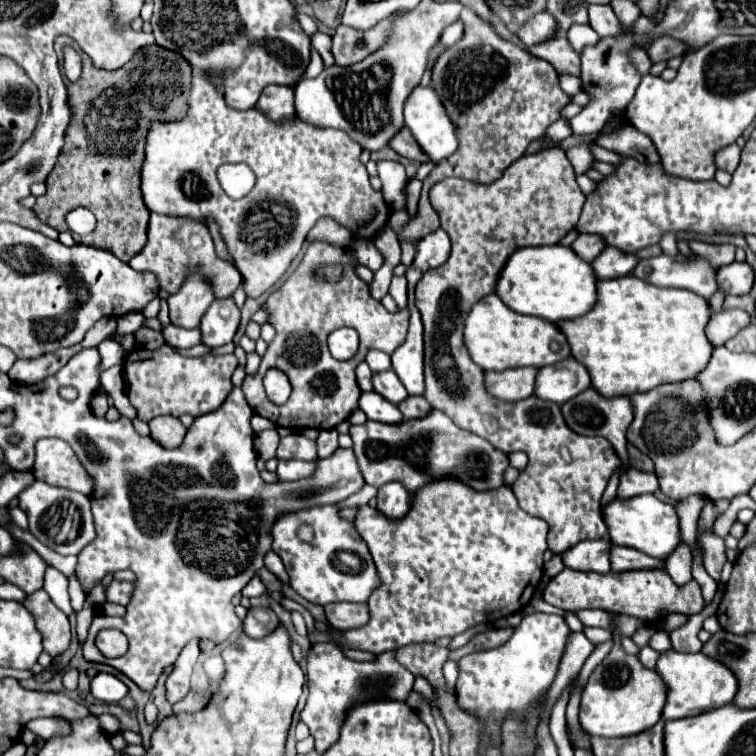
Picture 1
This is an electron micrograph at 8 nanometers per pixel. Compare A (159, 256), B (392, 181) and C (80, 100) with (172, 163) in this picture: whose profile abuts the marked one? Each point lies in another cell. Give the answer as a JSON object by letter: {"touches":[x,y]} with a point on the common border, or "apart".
{"A":{"touches":[177,216]},"B":{"touches":[386,200]},"C":{"touches":[145,139]}}

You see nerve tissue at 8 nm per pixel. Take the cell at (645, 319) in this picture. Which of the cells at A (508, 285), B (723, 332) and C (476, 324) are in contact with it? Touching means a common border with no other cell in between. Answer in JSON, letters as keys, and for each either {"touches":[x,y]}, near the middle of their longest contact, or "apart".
{"A":{"touches":[587,311]},"B":{"touches":[705,333]},"C":{"touches":[565,338]}}

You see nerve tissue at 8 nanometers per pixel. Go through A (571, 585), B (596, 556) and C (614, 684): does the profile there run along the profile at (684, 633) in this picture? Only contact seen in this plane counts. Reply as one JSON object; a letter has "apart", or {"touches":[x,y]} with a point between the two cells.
{"A":{"touches":[698,612]},"B":"apart","C":"apart"}

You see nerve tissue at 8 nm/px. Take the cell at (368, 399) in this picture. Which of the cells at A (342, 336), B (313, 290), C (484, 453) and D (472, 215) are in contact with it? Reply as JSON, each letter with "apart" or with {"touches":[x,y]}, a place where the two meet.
{"A":"apart","B":{"touches":[359,399]},"C":{"touches":[385,422]},"D":"apart"}

